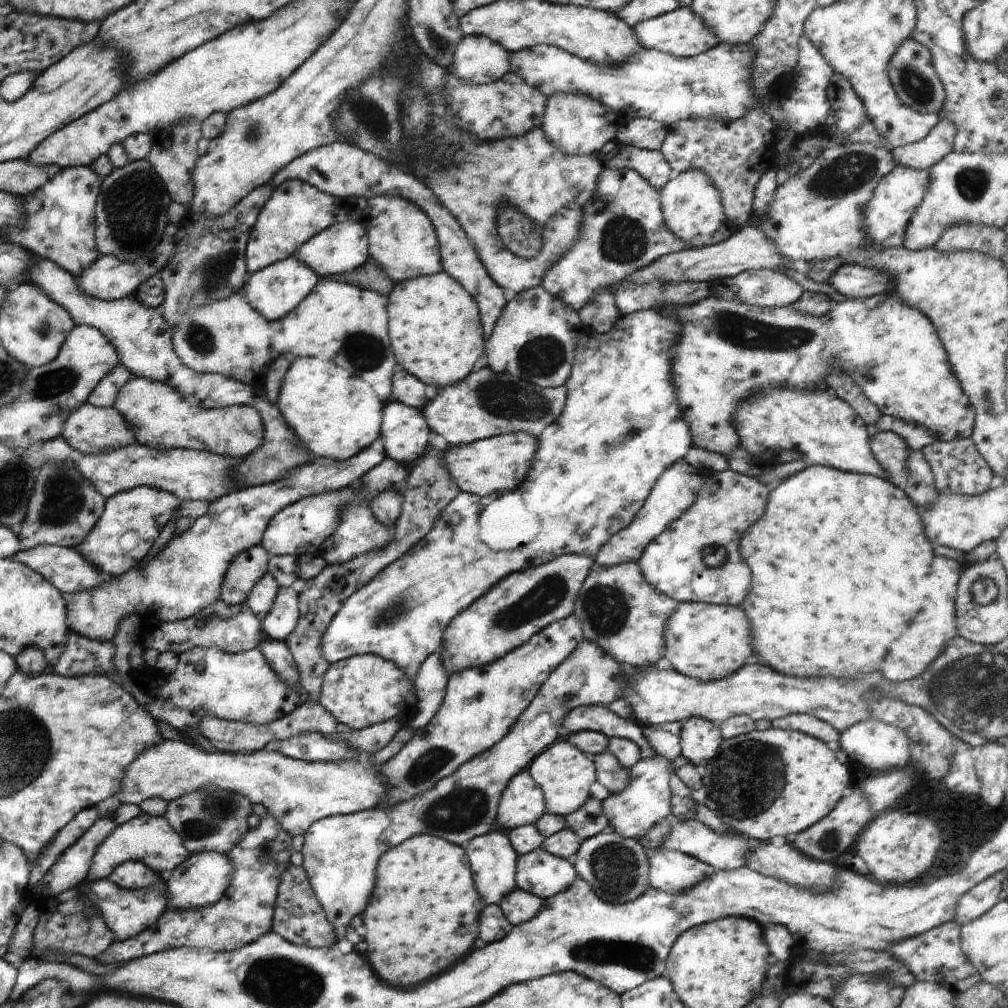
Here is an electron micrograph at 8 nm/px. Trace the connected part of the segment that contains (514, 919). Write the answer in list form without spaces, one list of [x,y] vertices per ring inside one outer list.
[[[516,886],[502,898],[499,907],[513,925],[519,925],[532,920],[540,912],[543,904],[543,898]]]

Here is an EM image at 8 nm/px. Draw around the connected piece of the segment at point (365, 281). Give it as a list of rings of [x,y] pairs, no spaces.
[[[370,258],[362,266],[351,270],[349,273],[334,275],[328,278],[348,282],[361,289],[371,290],[387,296],[396,283],[376,264],[374,259]]]

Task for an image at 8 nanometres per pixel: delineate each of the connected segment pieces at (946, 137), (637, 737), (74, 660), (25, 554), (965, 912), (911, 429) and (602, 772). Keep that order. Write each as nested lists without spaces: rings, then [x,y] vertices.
[[[940,119],[928,136],[918,142],[891,149],[891,153],[894,155],[897,166],[929,169],[950,151],[954,151],[953,142],[956,131],[952,121]]]
[[[579,706],[566,715],[562,728],[563,737],[582,731],[596,731],[609,737],[628,739],[637,744],[640,750],[649,747],[642,725],[632,718],[621,718],[604,706]]]
[[[74,631],[68,633],[68,657],[62,657],[54,664],[59,675],[75,677],[80,675],[106,675],[110,678],[114,665],[114,641],[95,641]]]
[[[38,545],[31,549],[22,549],[14,558],[24,566],[29,566],[37,574],[40,573],[48,582],[64,595],[78,593],[86,589],[94,589],[102,585],[110,576],[98,572],[75,548],[61,547],[60,545]]]
[[[998,875],[988,877],[974,888],[967,890],[957,903],[956,922],[962,925],[988,912],[999,901],[1000,891],[1001,884]]]
[[[881,414],[873,425],[876,431],[890,431],[899,434],[912,451],[922,452],[926,445],[935,440],[932,433],[925,426],[907,423],[890,415]]]
[[[610,752],[593,755],[597,781],[607,788],[611,794],[619,793],[629,783],[631,769],[620,764],[620,761]]]

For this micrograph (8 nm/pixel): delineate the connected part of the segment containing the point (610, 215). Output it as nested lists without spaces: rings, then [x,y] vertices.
[[[604,167],[599,174],[593,199],[585,206],[578,242],[573,245],[568,254],[548,268],[540,285],[566,306],[579,311],[590,299],[602,294],[602,291],[614,289],[626,281],[635,270],[647,267],[664,255],[677,253],[683,249],[688,249],[687,244],[665,225],[659,191],[635,170]]]

